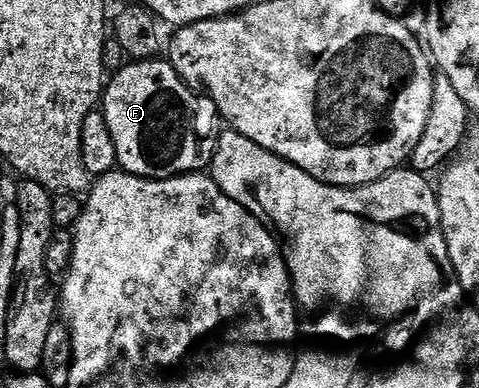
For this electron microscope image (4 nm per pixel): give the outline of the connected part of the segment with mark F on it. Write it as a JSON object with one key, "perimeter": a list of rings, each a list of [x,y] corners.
{"perimeter":[[[166,58],[126,62],[126,65],[124,65],[123,68],[111,78],[111,80],[109,77],[108,83],[105,85],[102,93],[100,111],[108,122],[108,130],[112,130],[112,142],[116,146],[116,158],[118,159],[117,167],[123,172],[127,172],[133,176],[139,176],[145,180],[171,180],[173,176],[184,176],[197,173],[199,171],[198,132],[194,129],[194,96],[196,97],[195,89],[183,82],[180,78],[180,74],[176,74],[176,70],[170,64],[169,59]]]}

